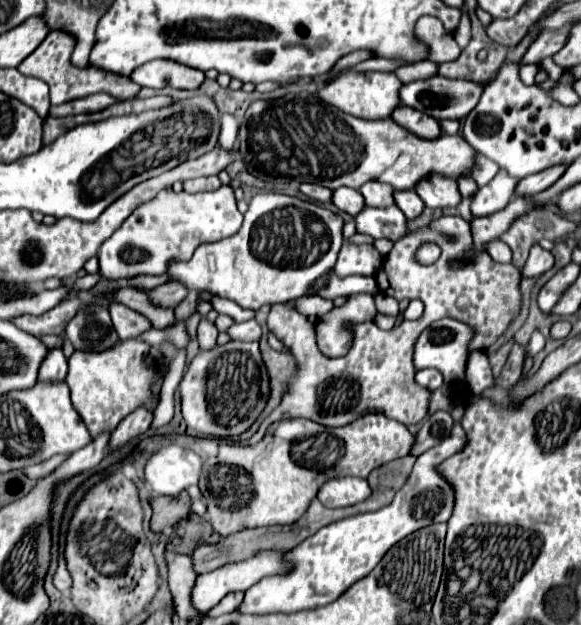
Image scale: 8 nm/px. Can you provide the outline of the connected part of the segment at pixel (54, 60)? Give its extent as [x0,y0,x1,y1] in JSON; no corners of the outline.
[18,32,140,104]

